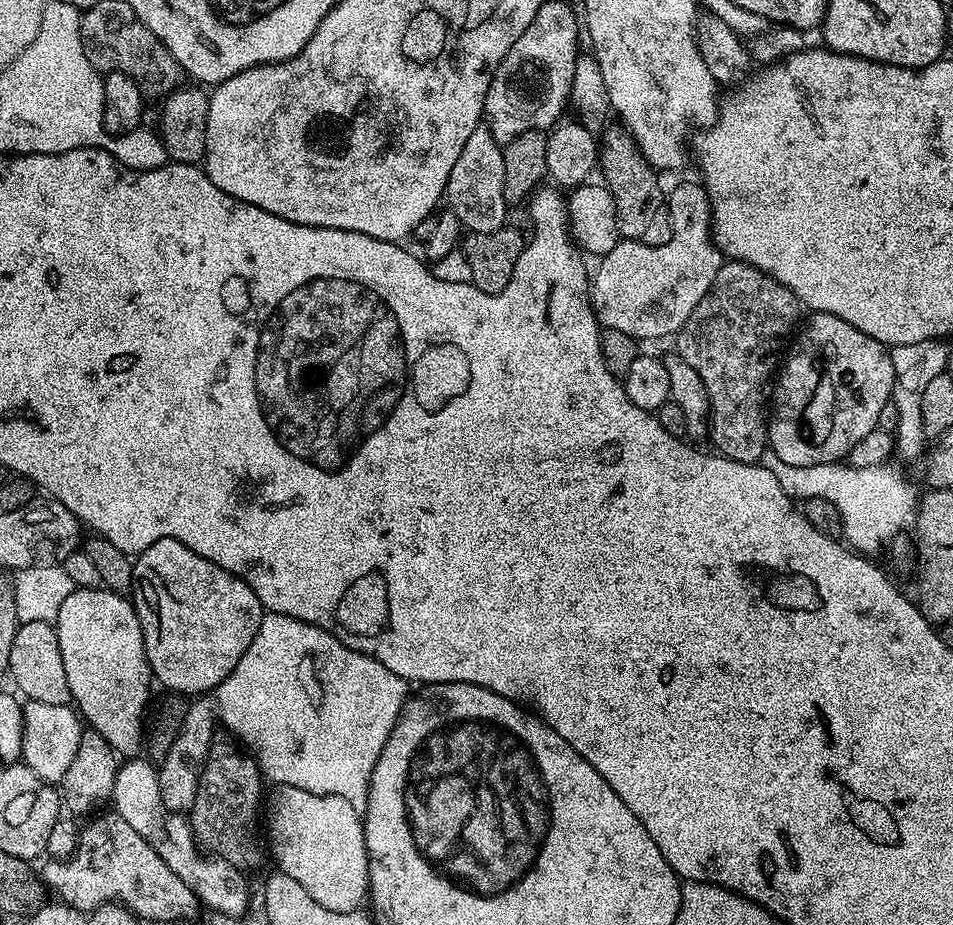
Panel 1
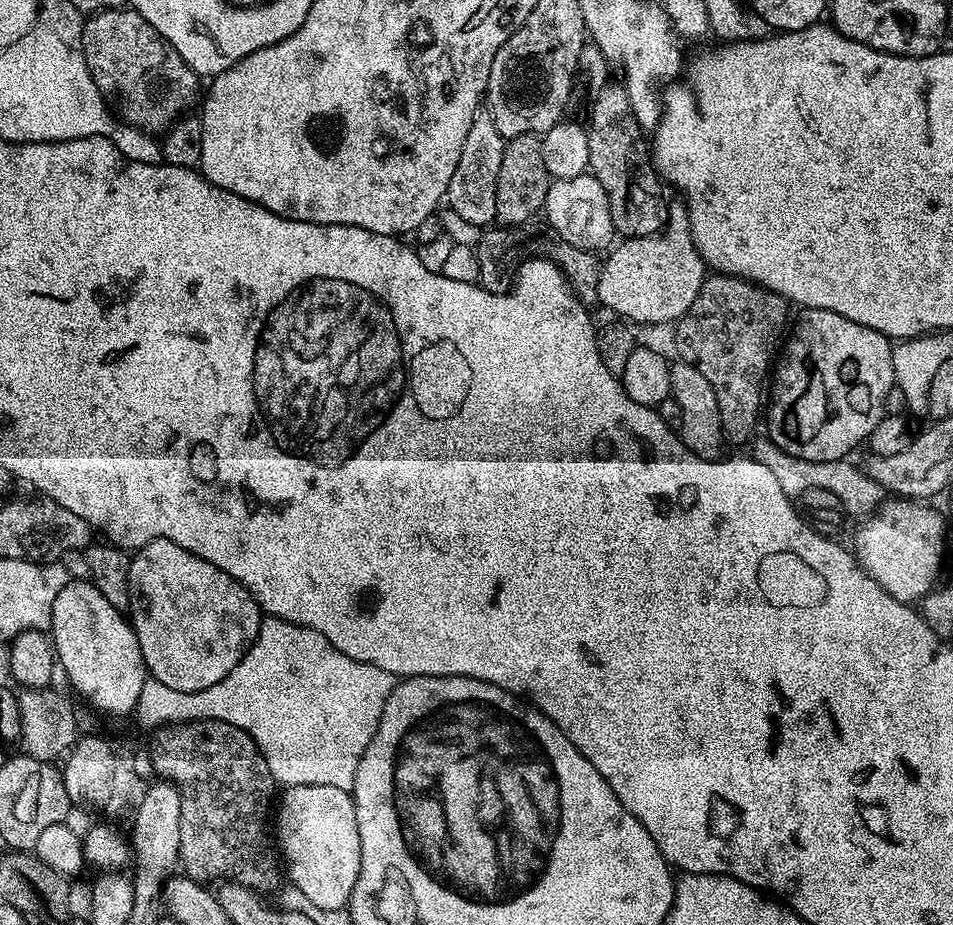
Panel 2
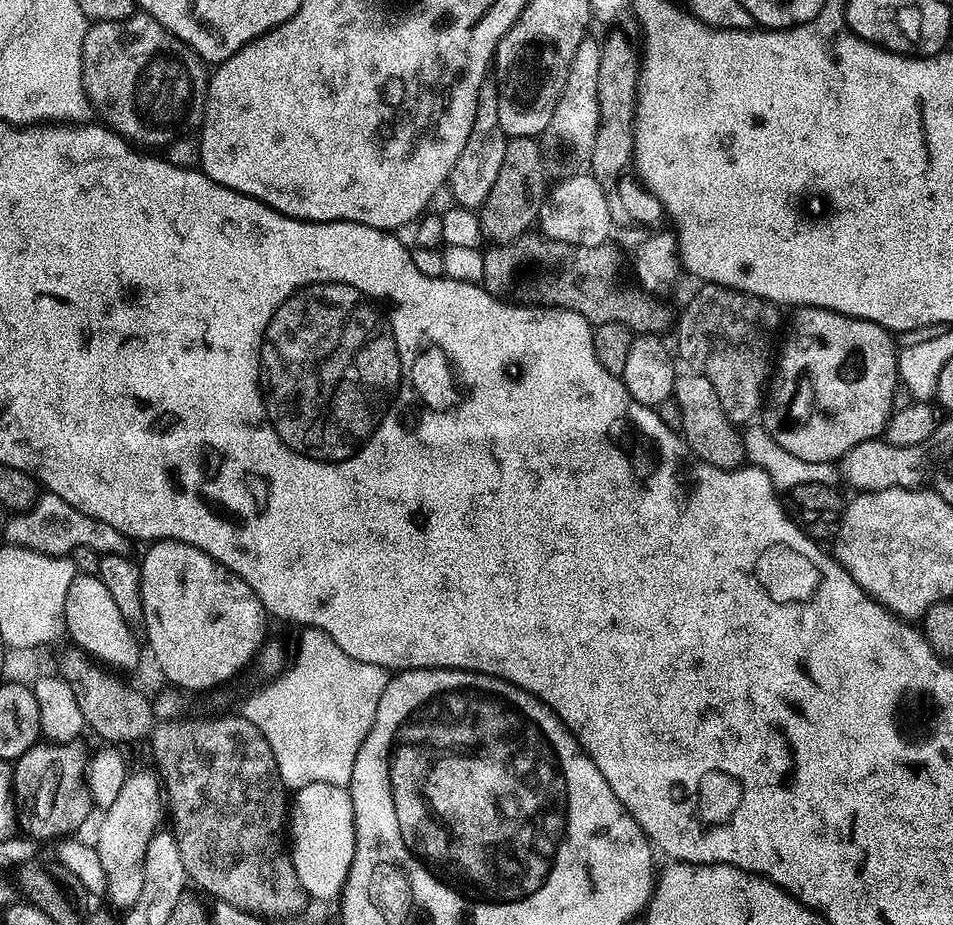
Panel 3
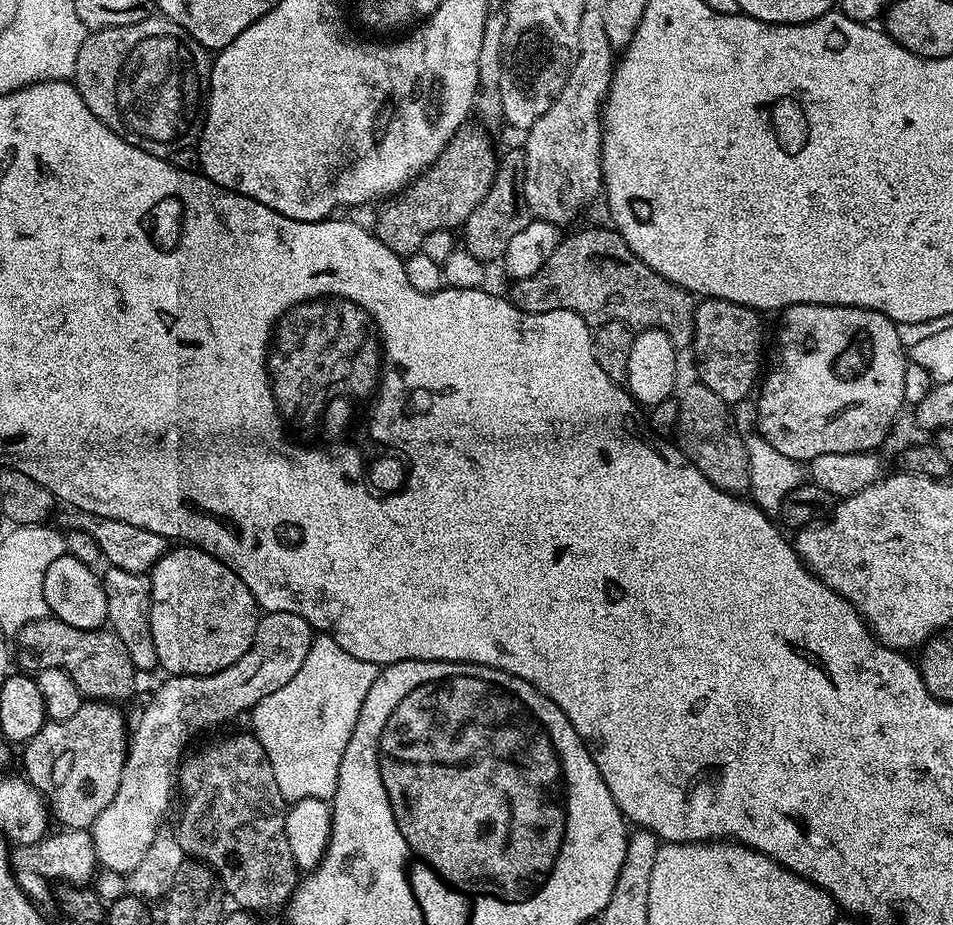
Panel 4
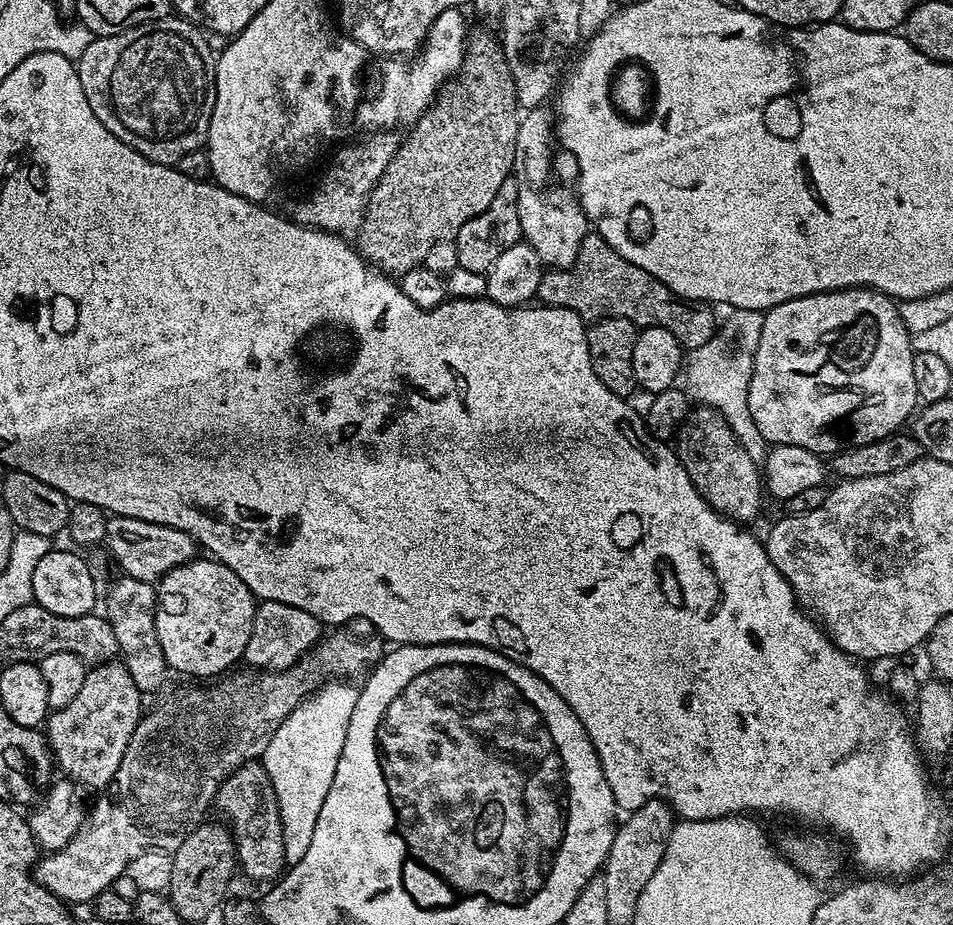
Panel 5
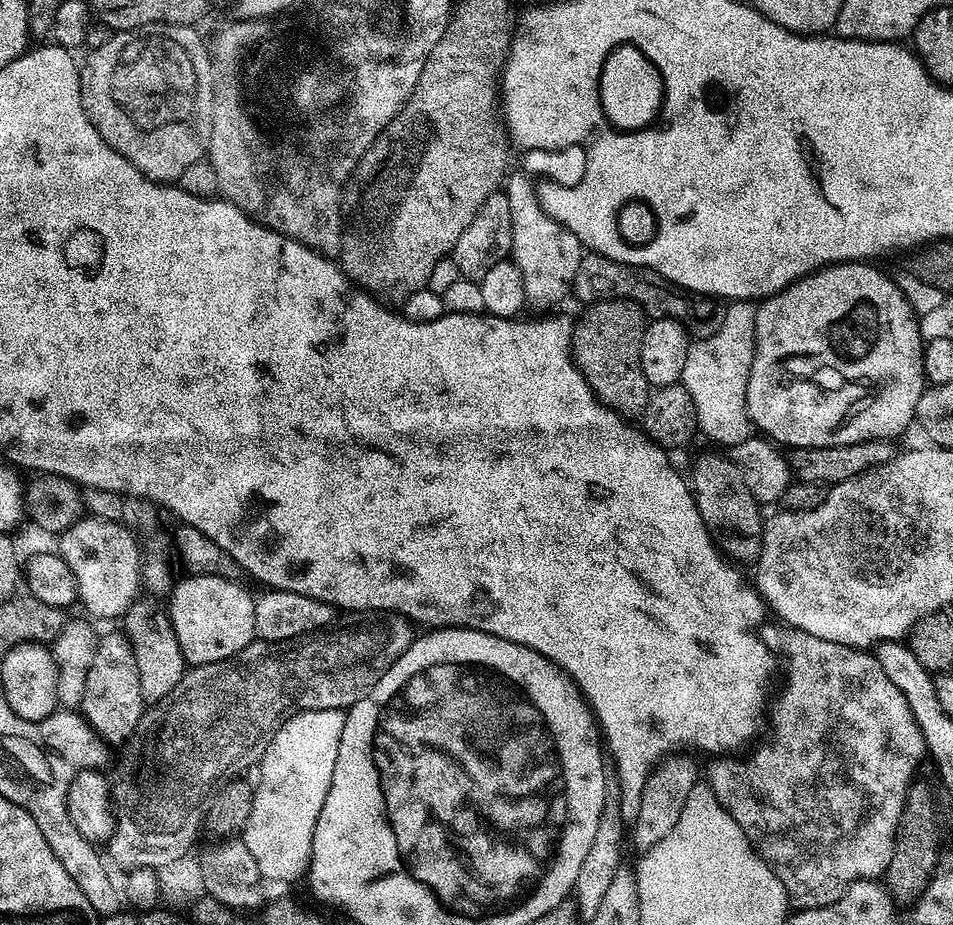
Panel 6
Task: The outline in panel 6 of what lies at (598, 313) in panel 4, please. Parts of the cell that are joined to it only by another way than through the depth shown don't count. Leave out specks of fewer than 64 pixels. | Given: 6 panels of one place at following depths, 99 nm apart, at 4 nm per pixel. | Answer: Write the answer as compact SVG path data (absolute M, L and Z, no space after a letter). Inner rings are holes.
M594 251L581 255L578 274L574 274L570 292L573 297L576 295L584 306L597 304L603 300L629 300L644 311L645 317L678 322L688 331L689 337L697 340L710 338L718 332L726 309L719 299L686 292L677 284L662 278L662 274L654 270L623 264Z

